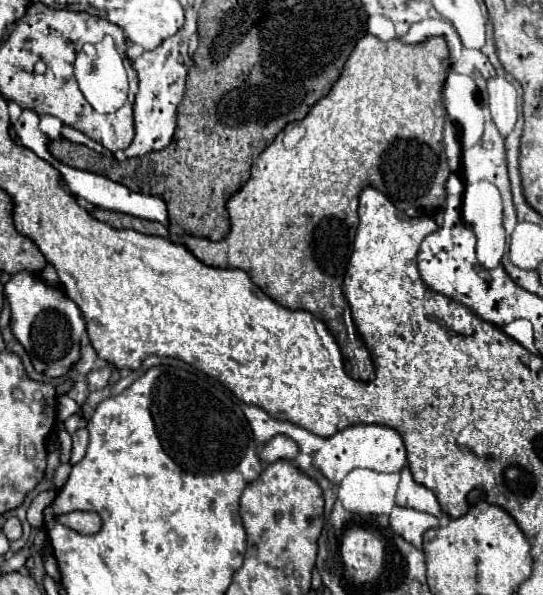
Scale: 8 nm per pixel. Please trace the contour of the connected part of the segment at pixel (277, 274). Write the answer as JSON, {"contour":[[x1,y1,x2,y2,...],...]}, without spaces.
{"contour":[[365,35,357,41,329,95,317,101,307,117,289,123,255,159,249,181,227,201,231,219,229,235,217,243,189,237,187,247,201,263,223,269,243,269,275,303,291,311,309,311,323,321,341,347,343,359,347,361,347,375,357,381,375,379,371,355,357,333,341,289,357,229,357,199,365,187,375,187,387,195,397,209,439,209,445,203,445,181,451,171,447,157,441,155,443,123,447,119,441,93,447,69,449,47,443,37,407,45,401,39,381,41,373,35]]}

